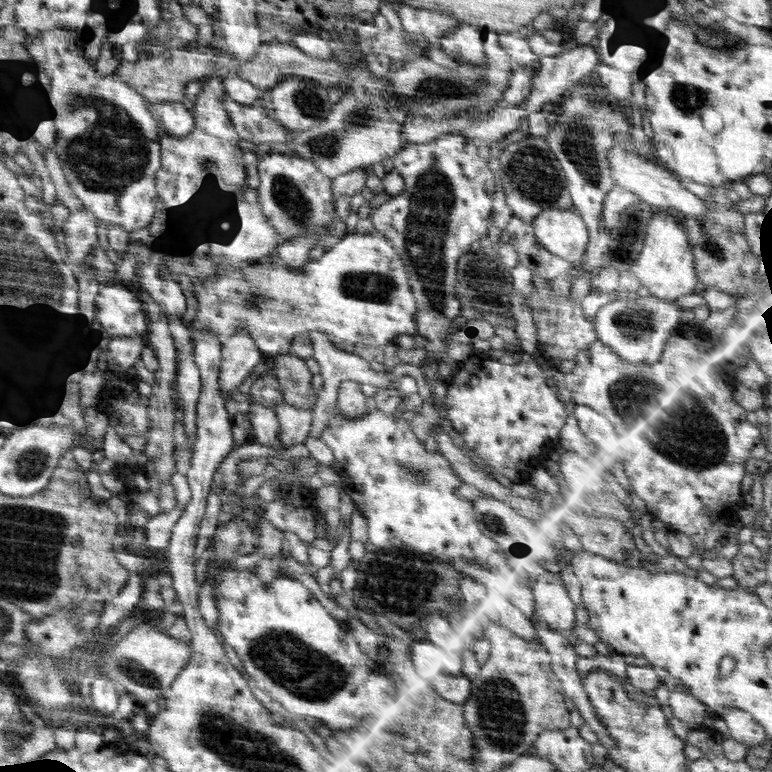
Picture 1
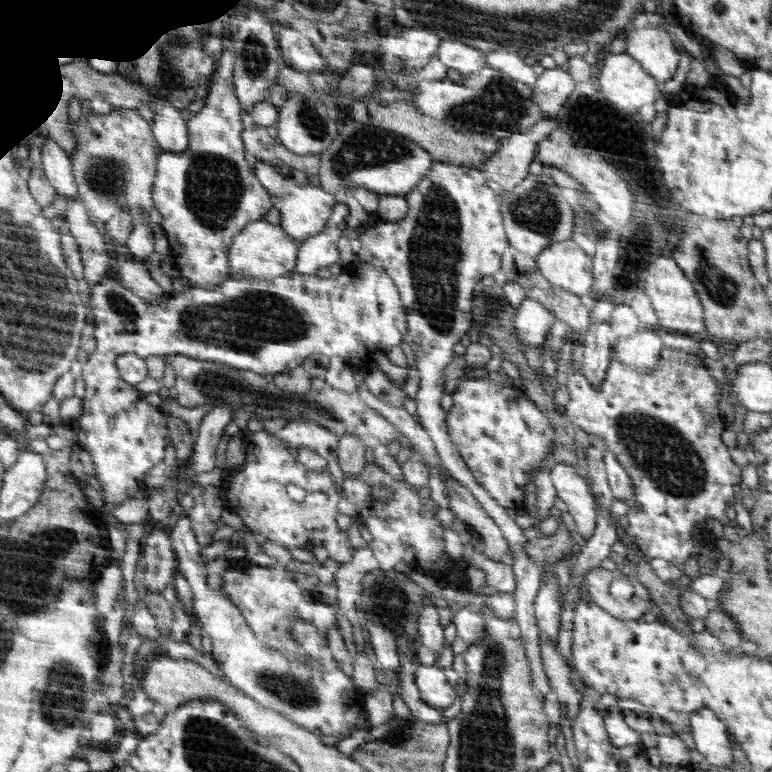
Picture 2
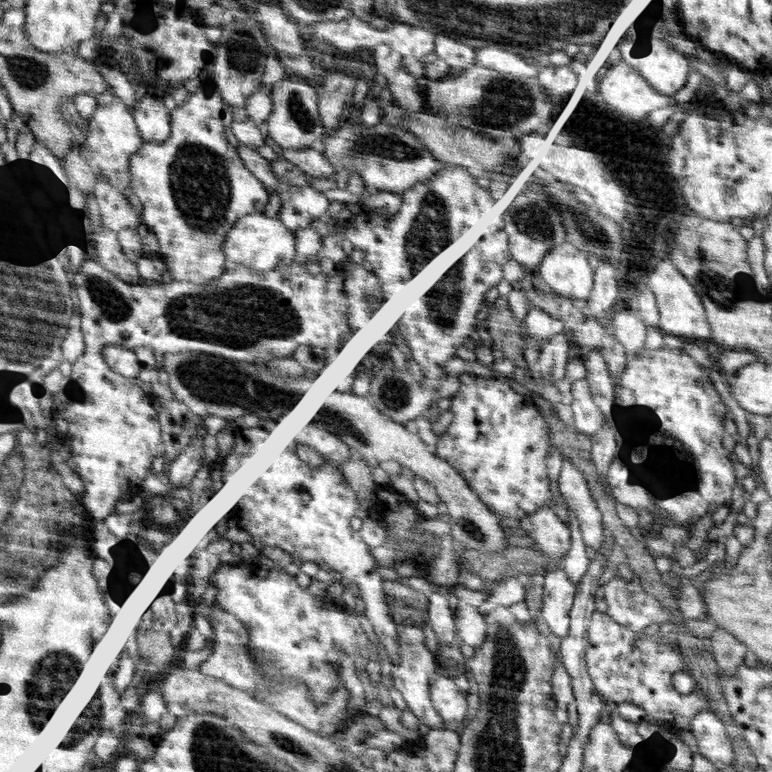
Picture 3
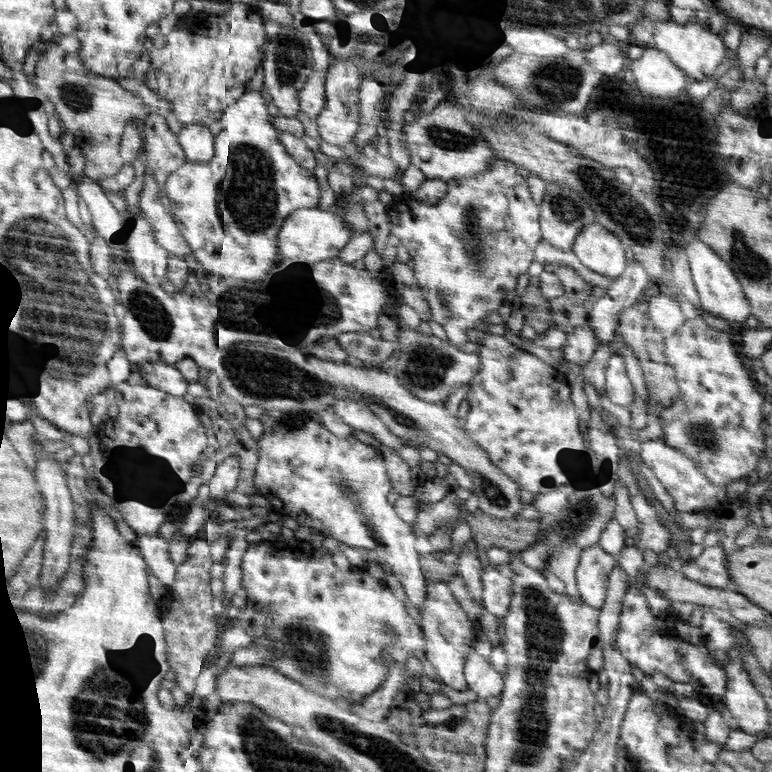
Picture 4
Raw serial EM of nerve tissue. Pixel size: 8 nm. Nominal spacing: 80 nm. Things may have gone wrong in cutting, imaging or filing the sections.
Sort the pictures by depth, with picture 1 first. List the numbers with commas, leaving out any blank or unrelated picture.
1, 2, 3, 4

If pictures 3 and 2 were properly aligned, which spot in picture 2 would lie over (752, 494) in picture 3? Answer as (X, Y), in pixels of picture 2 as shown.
(748, 490)

